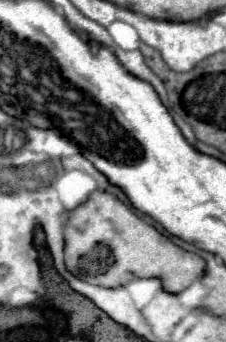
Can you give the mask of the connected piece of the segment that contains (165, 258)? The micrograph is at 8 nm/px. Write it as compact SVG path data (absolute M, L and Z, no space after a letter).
M92 192L84 204L68 212L68 220L64 224L64 262L68 272L88 284L109 289L136 278L160 278L166 292L178 294L204 272L204 260L198 254L176 246L108 192Z

